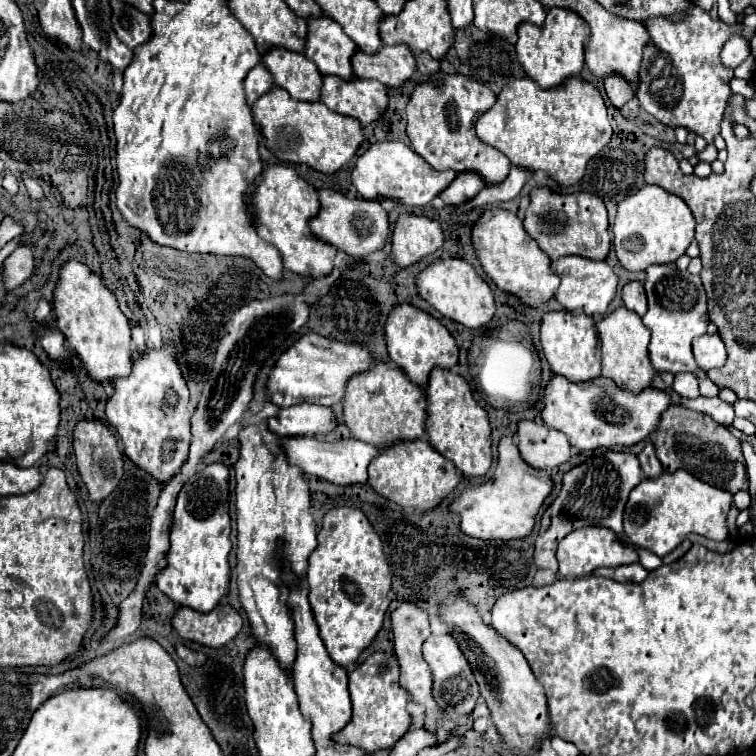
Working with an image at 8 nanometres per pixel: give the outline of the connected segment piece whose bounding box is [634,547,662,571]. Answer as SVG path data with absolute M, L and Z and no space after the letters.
M634 547L636 549L636 553L638 553L638 561L640 561L640 565L644 565L648 571L652 571L652 569L656 569L656 567L660 567L662 565L662 559L658 557L658 555L654 555L654 553L650 553L650 551L646 551L646 549L642 549L642 547Z

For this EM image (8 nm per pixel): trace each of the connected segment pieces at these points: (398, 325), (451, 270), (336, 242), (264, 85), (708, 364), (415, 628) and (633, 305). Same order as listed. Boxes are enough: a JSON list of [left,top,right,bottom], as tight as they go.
[[384,303,458,387],[416,257,494,329],[310,189,388,257],[244,65,274,105],[692,333,728,371],[390,601,454,743],[622,281,648,317]]

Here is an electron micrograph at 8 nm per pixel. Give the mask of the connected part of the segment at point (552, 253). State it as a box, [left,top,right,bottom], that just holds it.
[524,187,610,261]

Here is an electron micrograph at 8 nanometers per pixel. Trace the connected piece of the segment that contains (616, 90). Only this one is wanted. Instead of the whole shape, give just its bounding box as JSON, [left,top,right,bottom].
[604,73,634,107]

